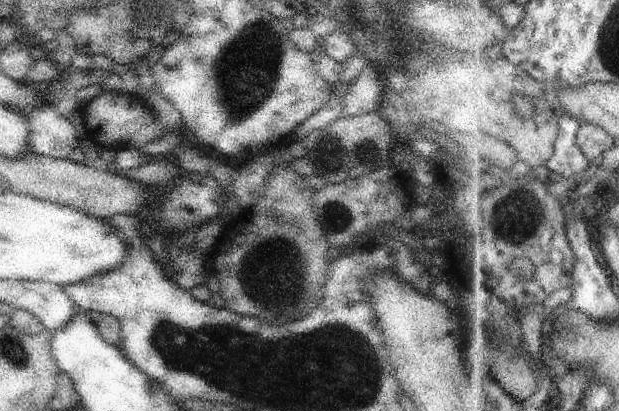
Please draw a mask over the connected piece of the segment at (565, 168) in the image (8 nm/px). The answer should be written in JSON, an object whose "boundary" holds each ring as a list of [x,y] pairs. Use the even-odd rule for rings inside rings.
{"boundary":[[[564,111],[555,112],[560,131],[554,144],[553,156],[546,166],[553,172],[554,177],[573,178],[593,166],[590,158],[585,156],[577,144],[577,135],[582,122]]]}

